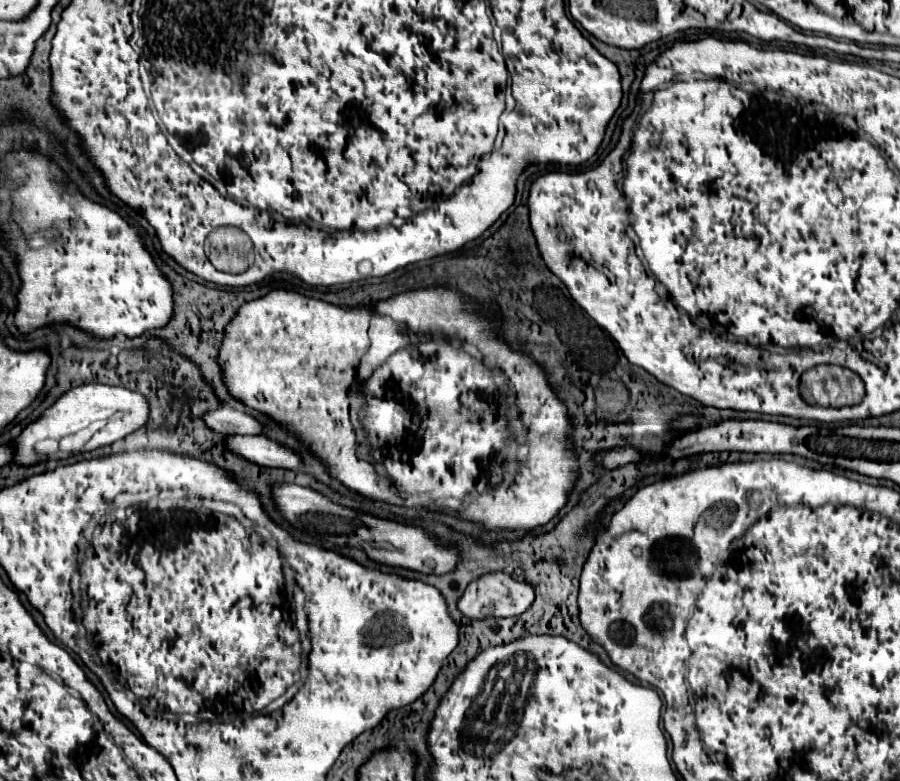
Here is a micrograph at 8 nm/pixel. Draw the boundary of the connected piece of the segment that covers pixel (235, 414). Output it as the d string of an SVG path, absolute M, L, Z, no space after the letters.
M220 407L206 413L206 425L214 427L218 433L224 435L264 435L266 431L266 425L262 421L230 407Z

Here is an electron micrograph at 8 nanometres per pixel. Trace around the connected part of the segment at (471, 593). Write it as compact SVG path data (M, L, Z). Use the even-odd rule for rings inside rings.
M486 573L480 579L472 581L462 599L458 601L458 607L464 615L468 615L470 619L486 619L486 617L514 617L524 613L532 603L534 603L534 587L528 581L520 581L510 573Z

